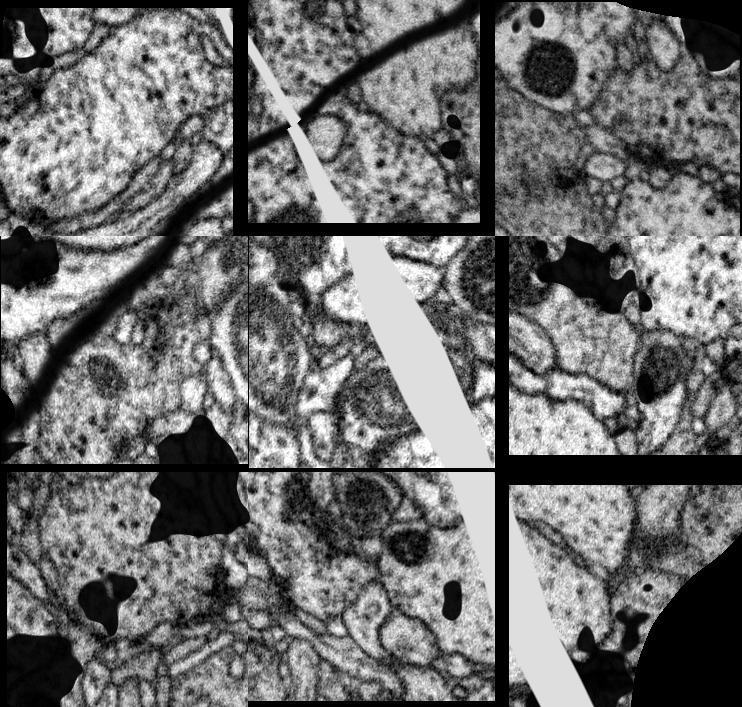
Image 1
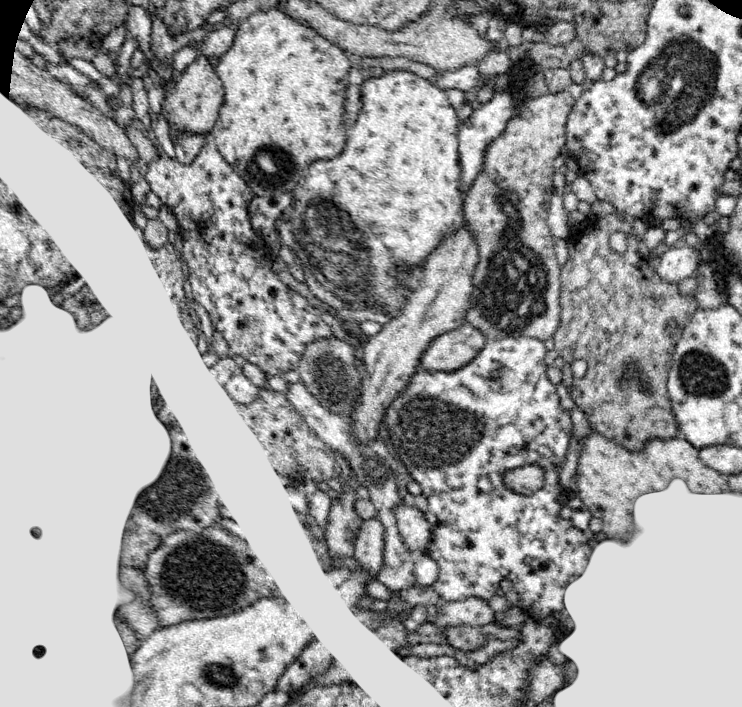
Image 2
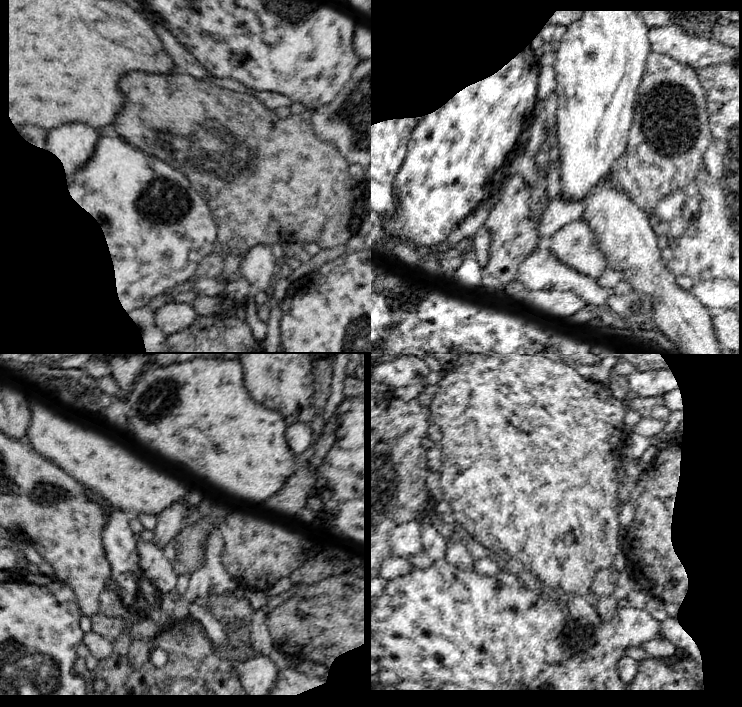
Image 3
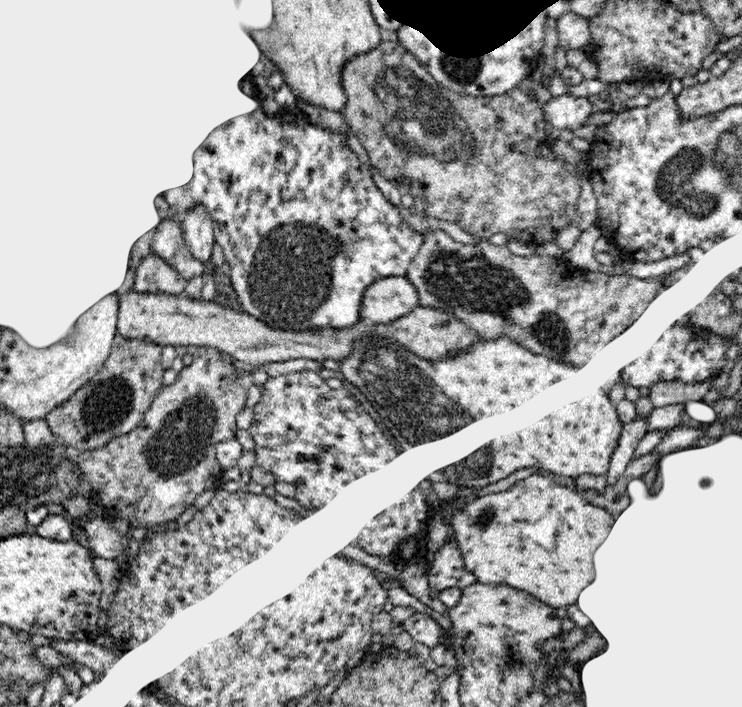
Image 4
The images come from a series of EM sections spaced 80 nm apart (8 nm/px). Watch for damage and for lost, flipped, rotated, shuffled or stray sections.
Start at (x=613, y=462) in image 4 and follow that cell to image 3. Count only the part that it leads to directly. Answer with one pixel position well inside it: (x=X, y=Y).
(x=170, y=524)

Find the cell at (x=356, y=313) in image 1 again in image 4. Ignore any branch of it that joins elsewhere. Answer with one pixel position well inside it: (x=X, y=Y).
(x=390, y=299)

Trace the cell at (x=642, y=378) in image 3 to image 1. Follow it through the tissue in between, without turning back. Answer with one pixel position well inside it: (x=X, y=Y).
(x=98, y=677)

